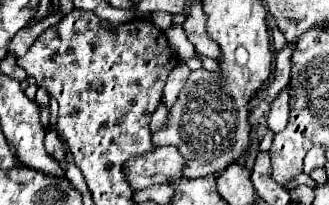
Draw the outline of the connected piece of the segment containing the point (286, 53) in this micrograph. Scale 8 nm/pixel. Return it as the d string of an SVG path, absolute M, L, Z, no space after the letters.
M286 44L278 54L276 54L276 60L274 60L274 76L270 80L270 84L266 88L262 88L256 98L249 104L250 110L258 106L260 100L266 100L266 102L272 102L290 82L290 58L292 58L292 52L294 52L294 44Z

